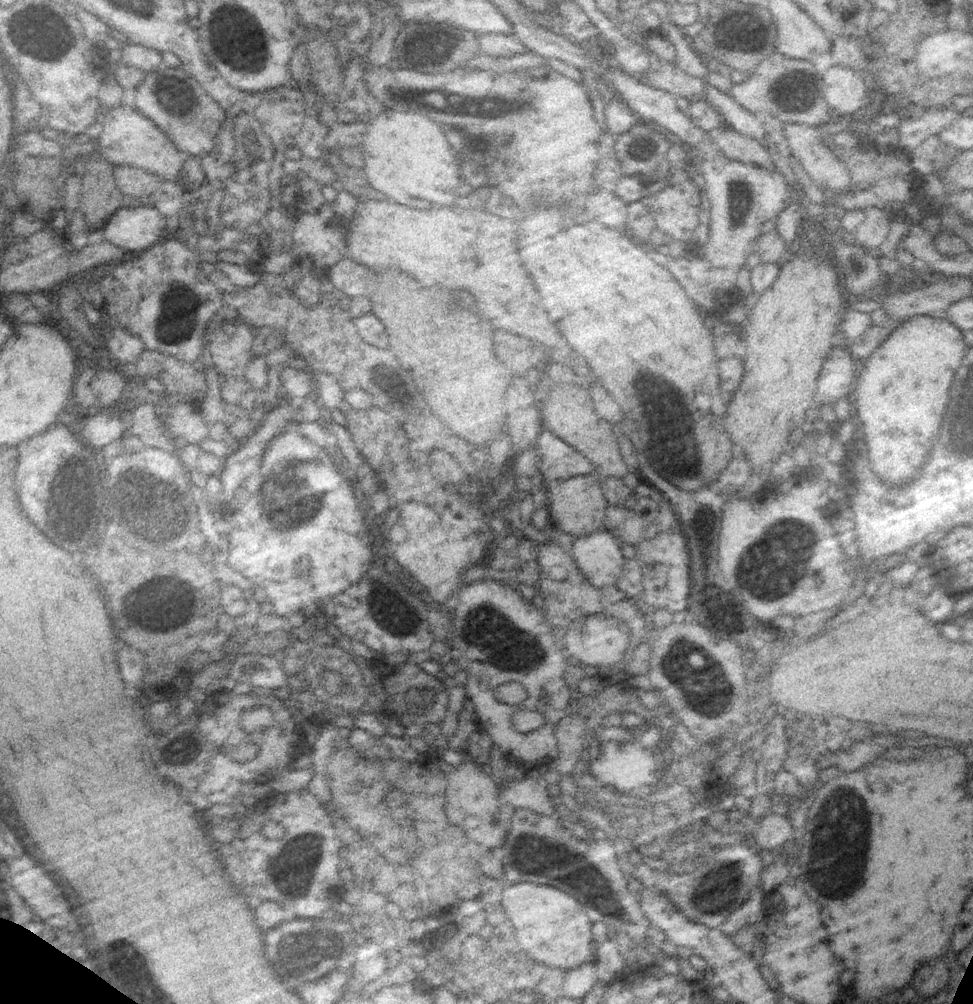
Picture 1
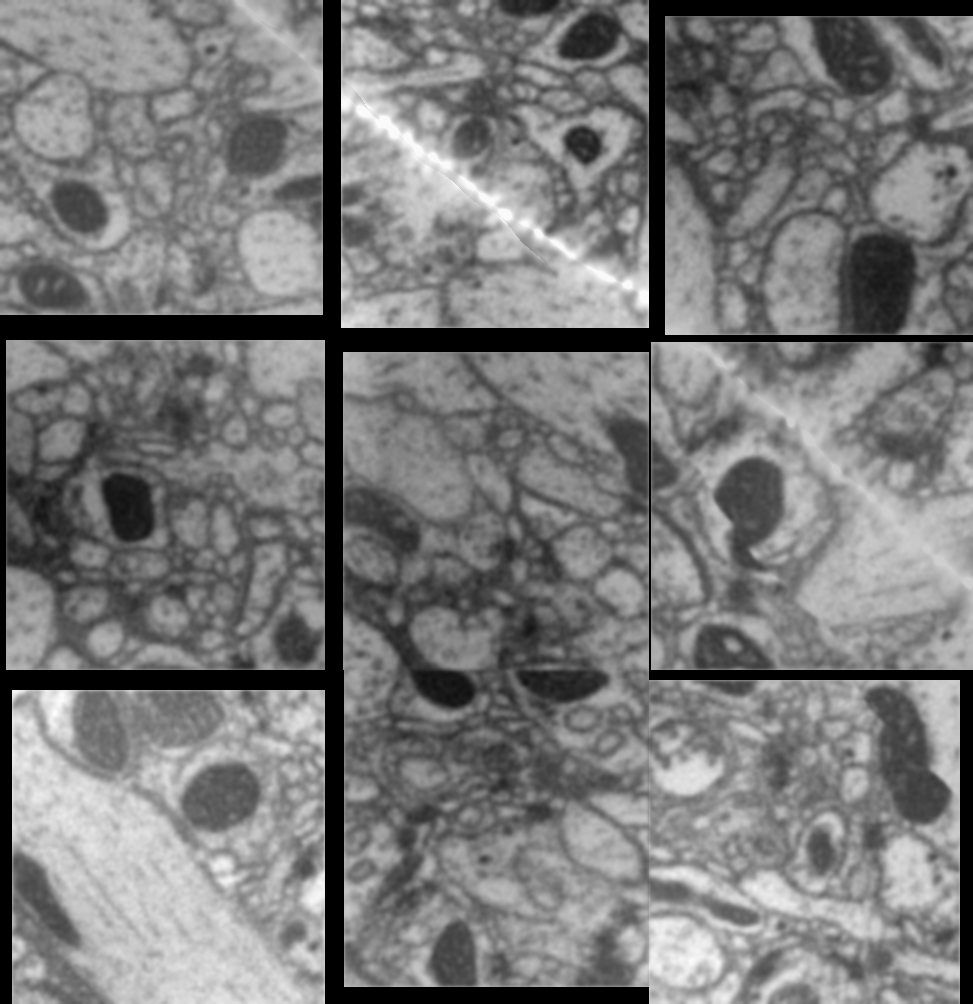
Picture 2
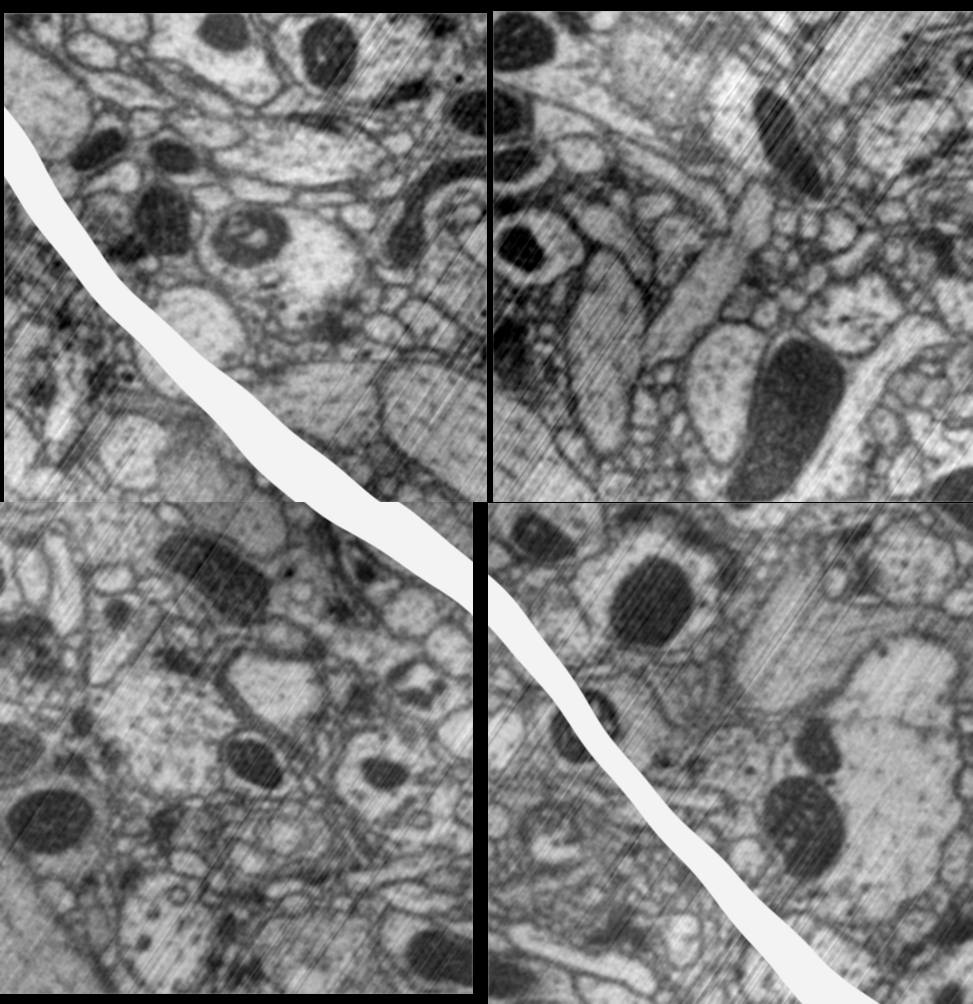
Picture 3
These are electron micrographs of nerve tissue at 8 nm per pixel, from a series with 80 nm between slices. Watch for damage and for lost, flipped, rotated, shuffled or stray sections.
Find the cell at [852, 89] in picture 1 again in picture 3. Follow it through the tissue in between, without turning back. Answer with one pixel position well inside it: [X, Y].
[579, 155]

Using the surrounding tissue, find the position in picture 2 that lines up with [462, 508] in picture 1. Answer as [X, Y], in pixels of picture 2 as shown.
[475, 600]

